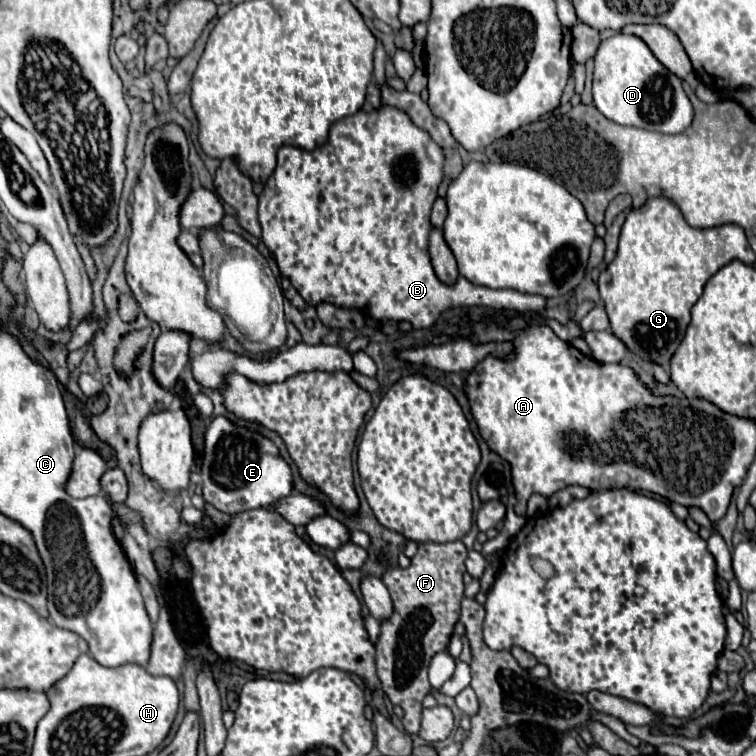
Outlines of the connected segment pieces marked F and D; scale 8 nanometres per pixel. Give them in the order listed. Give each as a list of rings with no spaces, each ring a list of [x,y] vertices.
[[[460,540],[444,544],[418,544],[418,552],[410,560],[408,568],[388,566],[382,574],[382,582],[392,596],[394,612],[388,620],[380,622],[380,638],[376,642],[376,672],[386,696],[394,706],[404,710],[402,722],[410,734],[416,734],[420,728],[422,698],[432,688],[428,680],[428,664],[434,654],[446,650],[454,624],[460,618],[466,552],[468,550]]]
[[[618,32],[600,42],[594,62],[594,106],[608,120],[664,134],[678,134],[690,126],[694,112],[680,78],[656,60],[644,40]]]

